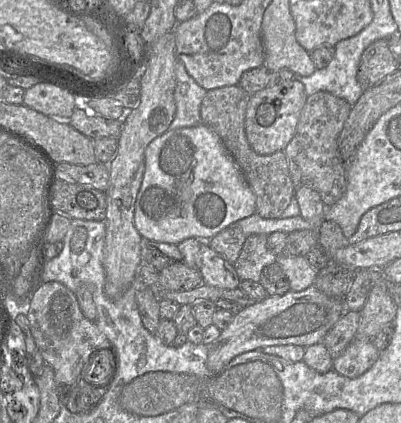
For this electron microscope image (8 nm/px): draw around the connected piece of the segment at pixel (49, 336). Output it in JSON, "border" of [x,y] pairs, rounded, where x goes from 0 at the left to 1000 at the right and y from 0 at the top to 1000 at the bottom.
{"border":[[[112,667],[85,688],[75,716],[60,733],[92,827],[115,861],[135,875],[150,960],[167,960],[182,929],[187,929],[187,950],[207,960],[247,957],[249,941],[257,941],[272,910],[242,915],[229,929],[204,934],[185,924],[185,917],[204,894],[207,870],[229,835],[252,825],[282,830],[282,816],[247,780],[239,764],[207,745],[187,693],[150,667]]]}

